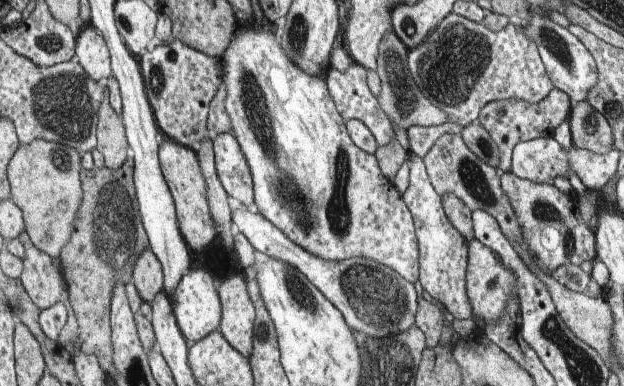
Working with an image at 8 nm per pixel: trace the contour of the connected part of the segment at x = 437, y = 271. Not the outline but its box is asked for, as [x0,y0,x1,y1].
[402,154,472,320]

